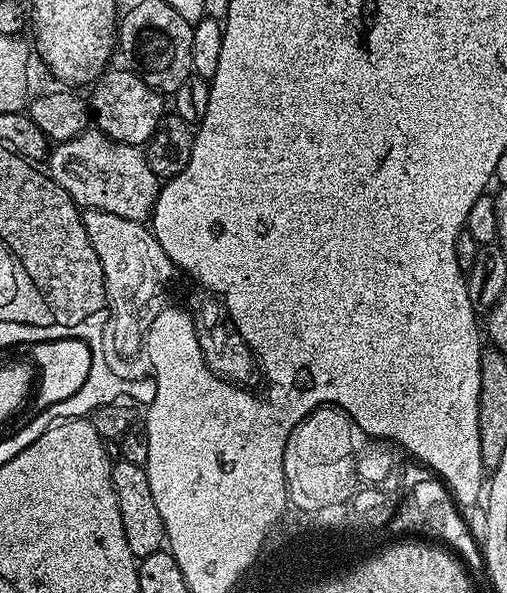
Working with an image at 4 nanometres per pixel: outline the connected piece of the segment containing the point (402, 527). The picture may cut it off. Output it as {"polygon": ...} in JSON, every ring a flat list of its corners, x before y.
{"polygon":[[436,478,430,480,420,480,401,497,400,504,395,510,395,514,387,525,387,533,390,532,395,537,412,536,414,532,432,532,433,539,448,547,457,554,462,562,474,571,485,567,483,551,479,541,476,540,463,516,461,509,453,497,451,491,443,482]]}

